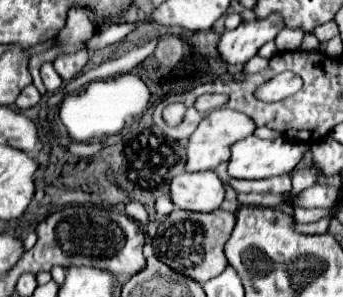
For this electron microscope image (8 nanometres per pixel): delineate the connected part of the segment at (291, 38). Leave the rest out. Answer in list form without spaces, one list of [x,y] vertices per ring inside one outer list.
[[[299,29],[282,30],[274,39],[275,45],[279,51],[294,51],[302,42],[304,32]]]

